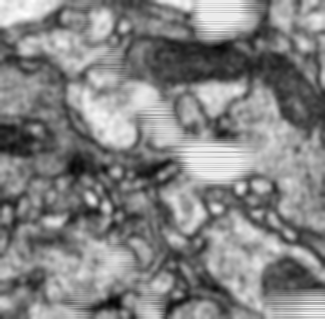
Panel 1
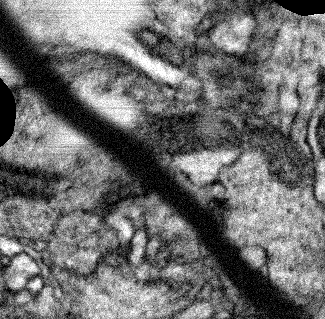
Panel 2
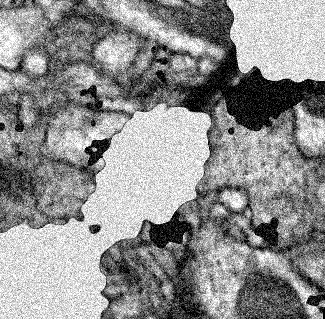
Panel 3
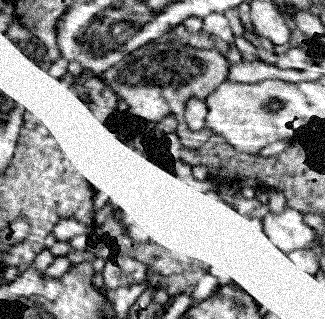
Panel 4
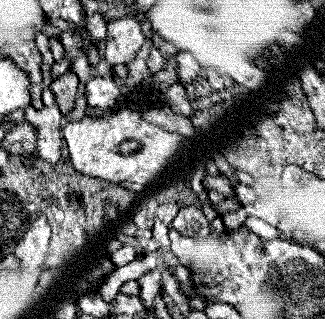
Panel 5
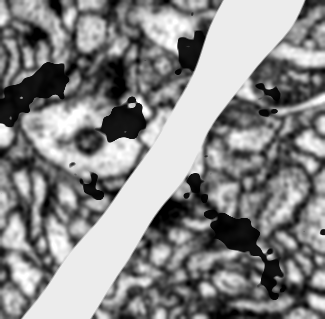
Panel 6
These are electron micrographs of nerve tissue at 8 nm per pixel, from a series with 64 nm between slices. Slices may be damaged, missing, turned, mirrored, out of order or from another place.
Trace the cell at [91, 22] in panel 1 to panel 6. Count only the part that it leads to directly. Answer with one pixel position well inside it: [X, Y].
[90, 32]

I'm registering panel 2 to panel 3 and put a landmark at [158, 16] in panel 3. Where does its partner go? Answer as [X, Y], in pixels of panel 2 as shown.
[144, 39]

